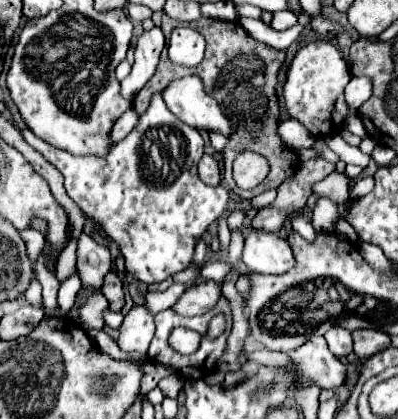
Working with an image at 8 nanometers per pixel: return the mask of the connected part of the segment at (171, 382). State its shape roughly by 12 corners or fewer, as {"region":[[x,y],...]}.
{"region":[[183,377],[161,379],[157,387],[165,397],[175,397],[183,389]]}

